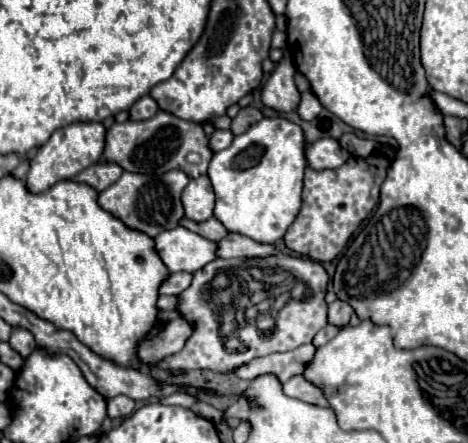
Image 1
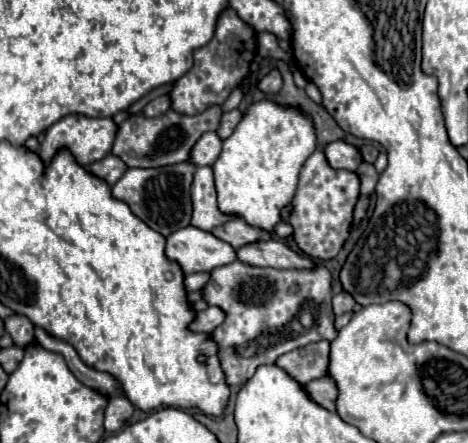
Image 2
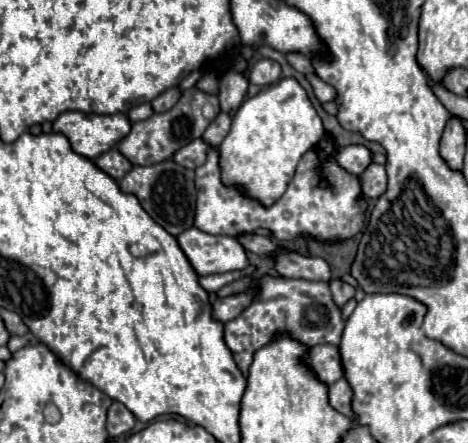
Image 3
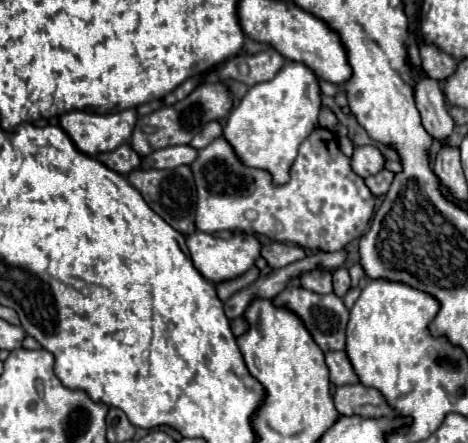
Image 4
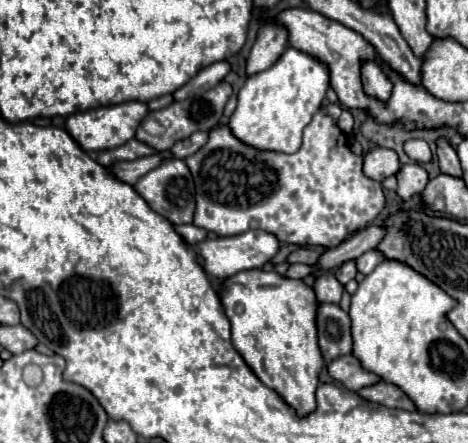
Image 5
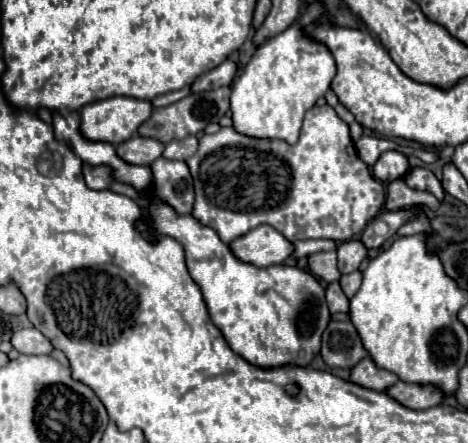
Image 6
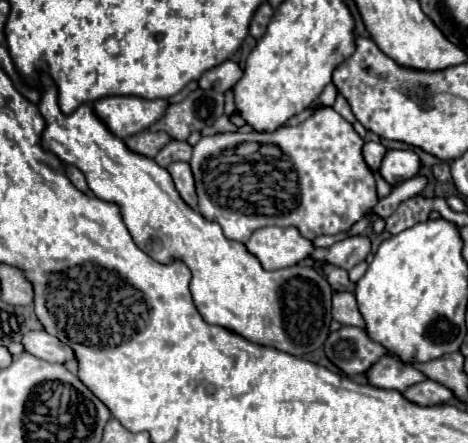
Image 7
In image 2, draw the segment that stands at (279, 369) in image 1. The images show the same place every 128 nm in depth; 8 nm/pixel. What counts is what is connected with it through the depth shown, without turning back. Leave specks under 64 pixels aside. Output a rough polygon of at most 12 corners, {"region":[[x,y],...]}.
{"region":[[328,340],[276,360],[300,384],[328,376]]}

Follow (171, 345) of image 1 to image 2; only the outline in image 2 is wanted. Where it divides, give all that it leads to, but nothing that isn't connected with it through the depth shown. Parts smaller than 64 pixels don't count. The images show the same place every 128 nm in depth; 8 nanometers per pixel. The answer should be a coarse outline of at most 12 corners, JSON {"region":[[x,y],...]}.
{"region":[[208,306],[194,316],[188,330],[210,334],[222,320],[224,312]]}

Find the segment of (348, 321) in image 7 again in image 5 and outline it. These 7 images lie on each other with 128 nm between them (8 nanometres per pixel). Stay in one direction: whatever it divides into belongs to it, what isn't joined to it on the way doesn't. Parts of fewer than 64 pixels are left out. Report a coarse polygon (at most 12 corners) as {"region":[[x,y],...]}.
{"region":[[332,272],[314,280],[318,302],[340,302],[344,286]]}

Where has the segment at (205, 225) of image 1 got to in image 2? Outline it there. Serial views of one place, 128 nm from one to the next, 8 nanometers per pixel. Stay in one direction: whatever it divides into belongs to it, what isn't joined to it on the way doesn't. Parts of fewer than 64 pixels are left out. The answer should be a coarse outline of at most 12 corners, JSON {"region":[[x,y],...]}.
{"region":[[240,218],[216,226],[212,234],[234,248],[268,240],[268,232],[248,228]]}

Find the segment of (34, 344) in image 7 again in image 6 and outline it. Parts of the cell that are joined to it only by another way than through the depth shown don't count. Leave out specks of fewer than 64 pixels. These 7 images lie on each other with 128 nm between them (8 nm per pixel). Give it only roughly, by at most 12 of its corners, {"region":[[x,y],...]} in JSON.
{"region":[[36,328],[14,332],[20,354],[50,354],[52,344]]}

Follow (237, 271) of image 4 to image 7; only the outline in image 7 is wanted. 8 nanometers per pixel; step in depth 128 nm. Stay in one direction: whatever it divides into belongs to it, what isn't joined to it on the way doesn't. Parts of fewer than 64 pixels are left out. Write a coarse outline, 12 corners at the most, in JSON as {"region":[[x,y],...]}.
{"region":[[258,228],[246,242],[264,270],[294,266],[314,250],[296,228]]}

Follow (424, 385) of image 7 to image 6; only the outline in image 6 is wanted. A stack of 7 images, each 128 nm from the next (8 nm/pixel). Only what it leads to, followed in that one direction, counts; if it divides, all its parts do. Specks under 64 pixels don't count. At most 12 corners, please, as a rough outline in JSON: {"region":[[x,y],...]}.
{"region":[[406,384],[386,394],[410,410],[438,406],[442,394],[432,386]]}

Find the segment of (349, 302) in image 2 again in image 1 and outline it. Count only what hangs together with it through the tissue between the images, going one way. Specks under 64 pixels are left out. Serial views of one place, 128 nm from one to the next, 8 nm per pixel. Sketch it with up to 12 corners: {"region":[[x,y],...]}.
{"region":[[336,300],[328,306],[328,322],[346,328],[352,308]]}

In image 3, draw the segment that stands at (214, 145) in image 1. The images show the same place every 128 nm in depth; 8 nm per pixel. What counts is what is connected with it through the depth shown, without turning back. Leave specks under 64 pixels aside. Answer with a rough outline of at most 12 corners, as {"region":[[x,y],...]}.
{"region":[[192,140],[172,160],[186,168],[206,162],[210,144]]}

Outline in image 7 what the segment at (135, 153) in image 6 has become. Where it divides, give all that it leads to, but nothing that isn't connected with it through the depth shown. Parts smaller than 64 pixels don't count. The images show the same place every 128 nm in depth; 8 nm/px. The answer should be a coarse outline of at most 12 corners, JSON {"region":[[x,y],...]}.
{"region":[[148,130],[126,138],[128,150],[154,158],[170,142]]}

